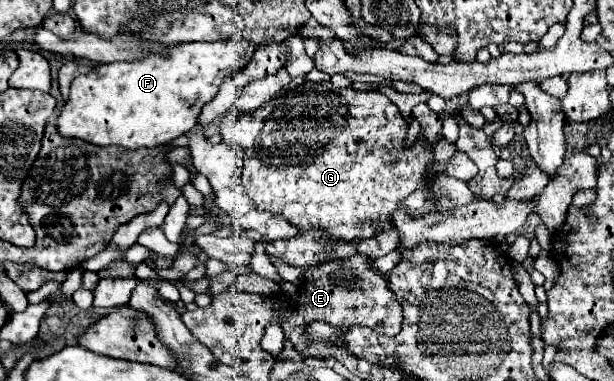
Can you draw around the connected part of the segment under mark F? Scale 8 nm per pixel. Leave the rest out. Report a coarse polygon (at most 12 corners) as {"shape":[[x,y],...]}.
{"shape":[[179,43],[71,83],[63,137],[171,143],[249,43]]}

